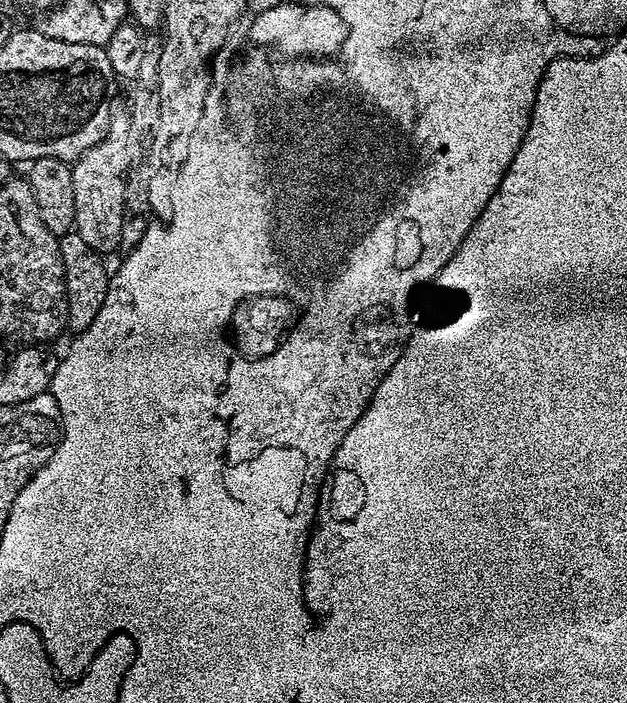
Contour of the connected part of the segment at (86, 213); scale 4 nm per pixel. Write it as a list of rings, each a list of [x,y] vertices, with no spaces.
[[[120,124],[120,128],[109,128],[102,143],[86,150],[72,164],[76,207],[74,231],[86,246],[101,254],[114,251],[126,231],[126,224],[120,221],[120,172],[125,172],[124,168],[133,171],[128,164],[128,156],[132,156],[132,136],[128,136],[128,128]]]

